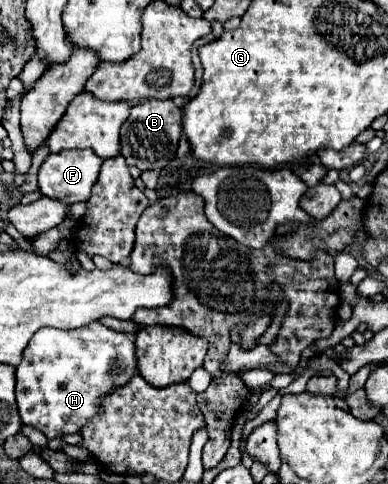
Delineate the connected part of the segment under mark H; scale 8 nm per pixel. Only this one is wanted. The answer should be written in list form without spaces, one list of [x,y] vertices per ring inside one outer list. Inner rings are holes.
[[[91,322],[83,328],[75,330],[57,330],[57,328],[43,328],[39,330],[27,350],[23,352],[23,360],[17,366],[17,406],[25,426],[37,428],[49,440],[61,438],[63,434],[77,434],[95,416],[101,408],[105,396],[109,396],[115,388],[125,386],[137,374],[137,354],[135,342],[125,334],[113,332],[111,328],[103,326],[101,322]]]

